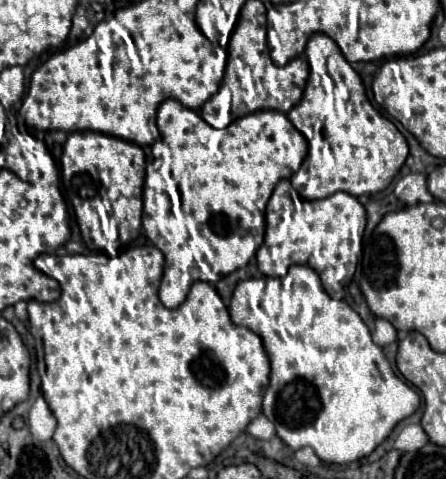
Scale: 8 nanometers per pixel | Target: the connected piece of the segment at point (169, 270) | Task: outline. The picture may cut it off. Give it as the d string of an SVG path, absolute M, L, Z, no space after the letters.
M165 99L157 111L156 118L157 129L160 133L159 138L151 145L151 157L147 161L145 169L145 183L143 187L143 216L142 227L145 236L150 242L165 255L165 273L161 279L159 286L159 299L167 309L175 309L179 307L187 293L189 287L195 281L207 281L207 283L217 283L222 277L243 269L251 257L255 257L259 245L263 243L263 233L265 233L265 205L275 189L275 185L281 179L289 179L303 163L305 155L307 155L307 139L291 125L291 121L287 119L285 113L279 111L255 111L249 113L237 121L233 121L227 129L213 129L211 125L207 125L193 109L187 109L185 105L177 103L175 99Z

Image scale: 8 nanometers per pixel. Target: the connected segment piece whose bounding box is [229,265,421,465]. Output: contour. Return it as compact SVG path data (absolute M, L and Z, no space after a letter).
M291 265L283 279L245 279L239 281L229 315L235 325L243 325L263 339L271 361L269 389L263 397L263 415L275 425L277 435L291 449L311 447L323 463L353 463L367 457L387 439L393 427L413 415L421 403L417 391L403 383L383 355L383 349L373 343L367 325L345 301L331 299L319 275L307 265Z

